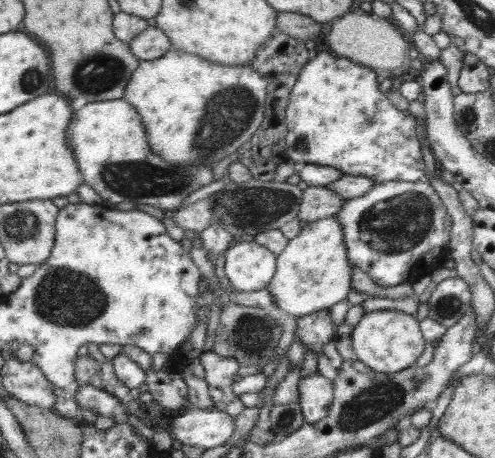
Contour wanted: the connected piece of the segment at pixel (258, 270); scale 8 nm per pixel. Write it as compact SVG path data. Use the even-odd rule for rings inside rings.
M240 241L224 252L224 270L236 291L260 291L276 274L277 256L256 241Z

